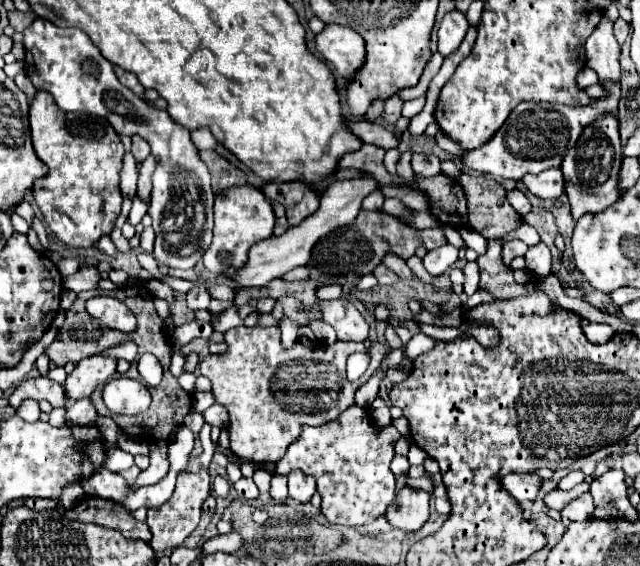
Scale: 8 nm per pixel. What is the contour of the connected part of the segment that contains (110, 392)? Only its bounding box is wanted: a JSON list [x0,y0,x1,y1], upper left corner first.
[102,377,150,415]

